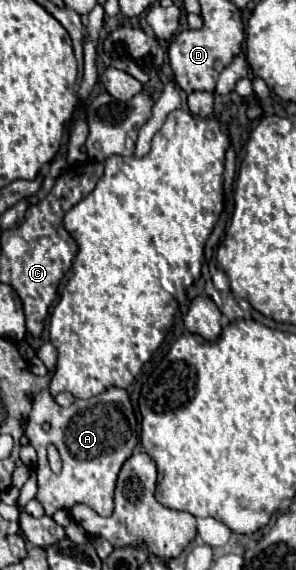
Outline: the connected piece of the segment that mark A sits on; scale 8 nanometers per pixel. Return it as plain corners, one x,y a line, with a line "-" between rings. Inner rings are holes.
111,387
105,393
91,397
91,399
75,399
75,403
71,407
61,407
55,403
55,397
51,395
49,389
43,389
41,393
37,393
35,401
33,401
33,409
29,413
29,431
25,431
25,435
29,437
29,443
35,447
39,461
37,461
37,483
39,483
39,493
37,499
43,503
45,513
49,517
53,517
53,513
57,509
71,509
75,503
83,503
87,507
91,507
93,511
97,511
101,517
109,517
113,511
113,489
115,489
115,481
117,475
121,471
121,465
131,457
135,445
137,445
137,421
133,415
133,407
129,401
129,395
125,389
117,389
-
49,423
51,429
45,431
43,425
-
53,443
63,459
63,471
59,475
55,475
49,467
47,461
47,445

